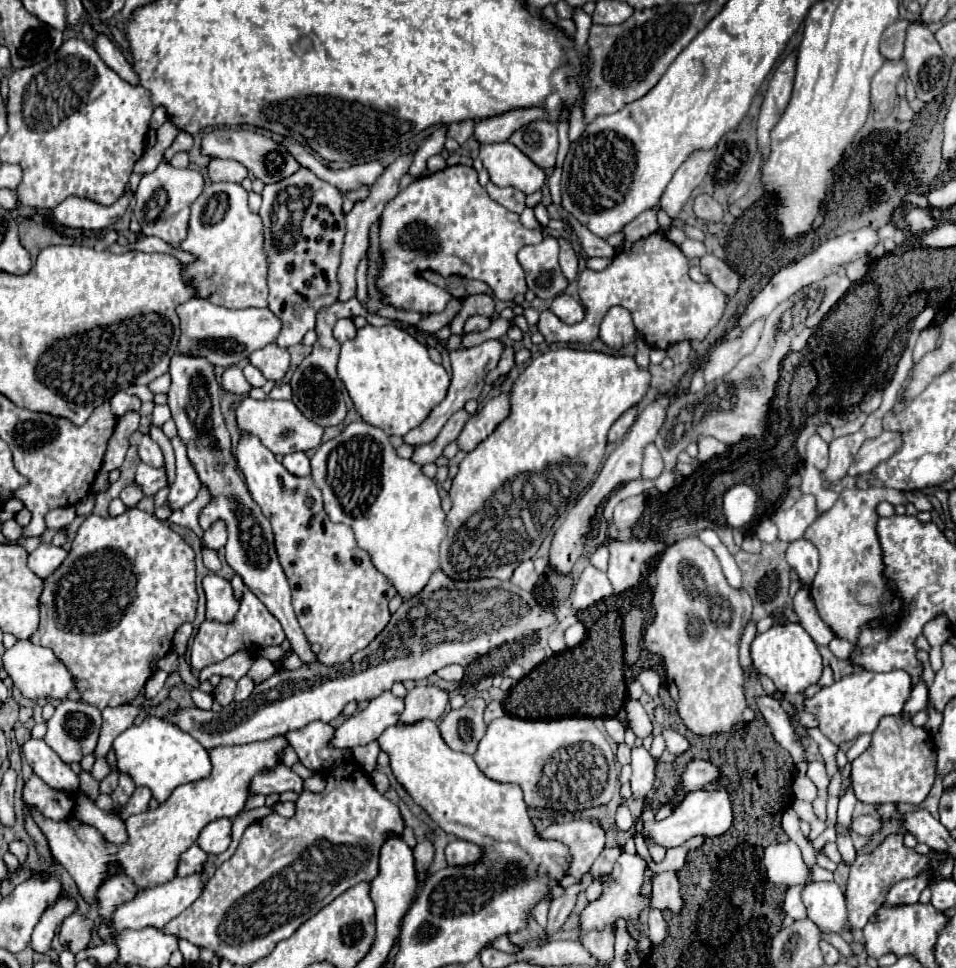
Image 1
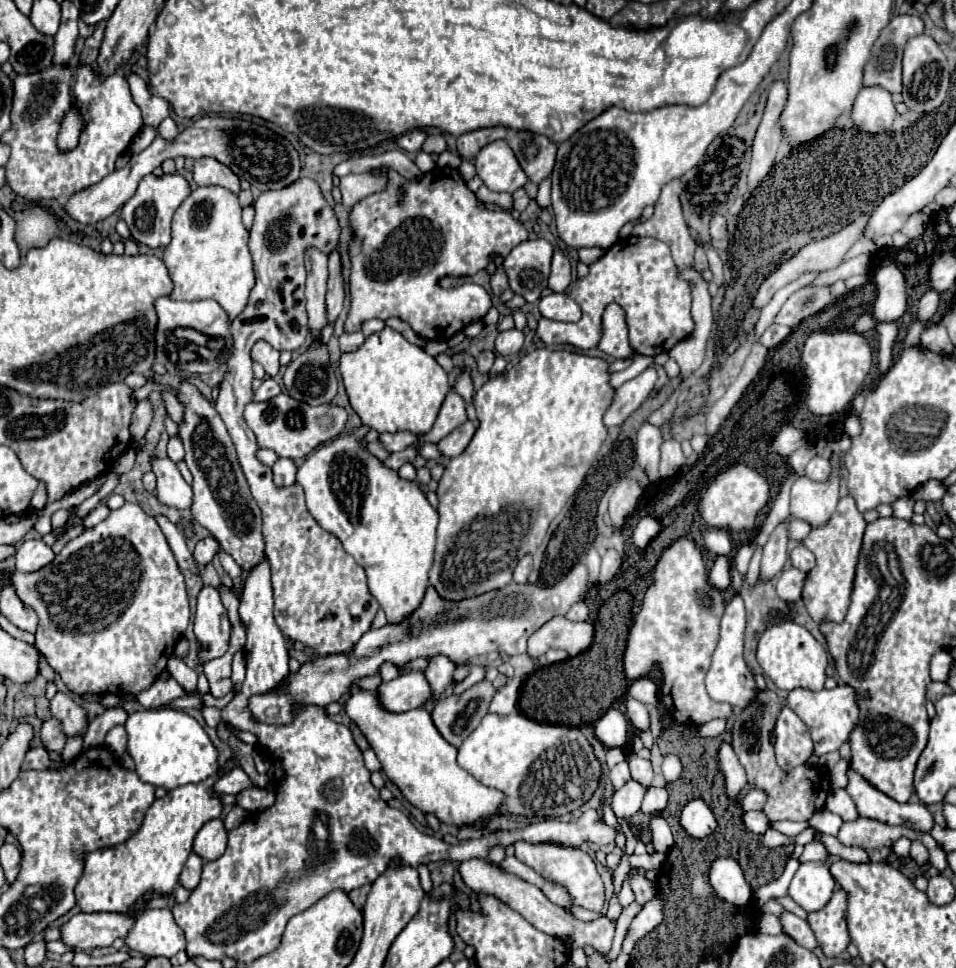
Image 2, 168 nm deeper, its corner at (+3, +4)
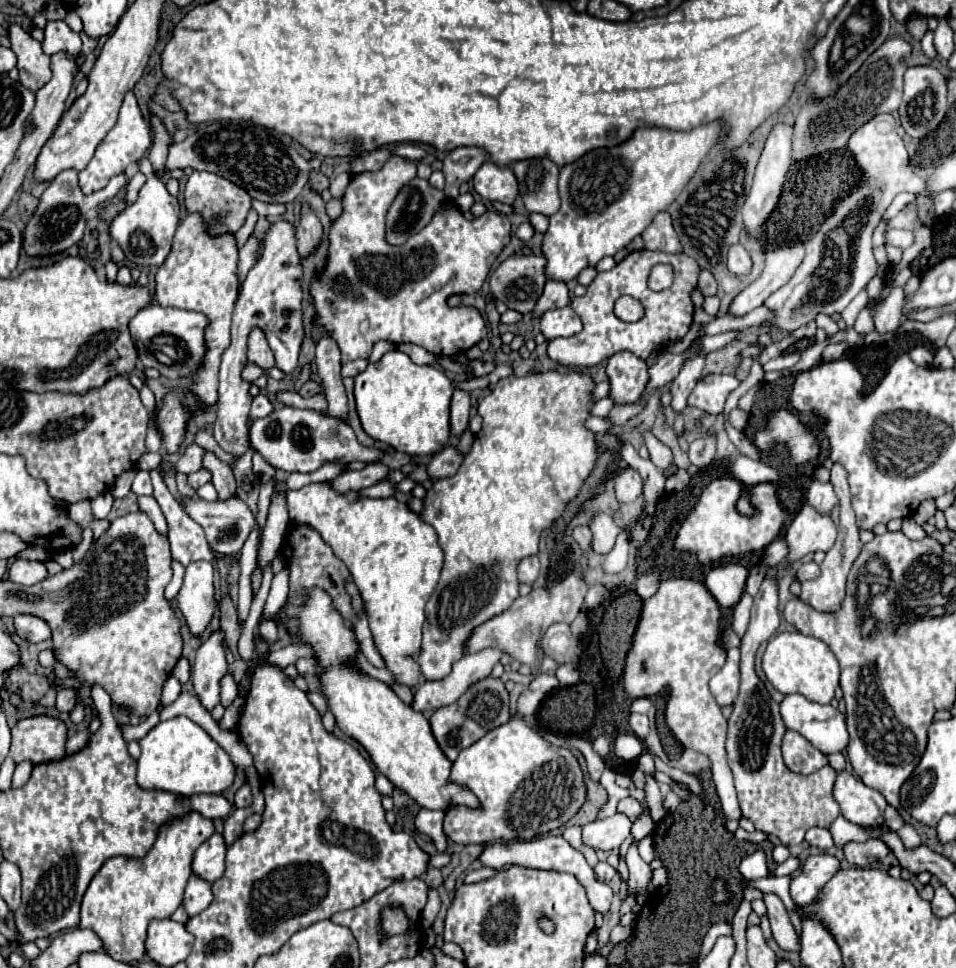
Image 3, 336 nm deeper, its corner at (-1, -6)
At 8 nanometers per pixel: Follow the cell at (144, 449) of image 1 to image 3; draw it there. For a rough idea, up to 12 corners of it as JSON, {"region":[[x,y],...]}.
{"region":[[184,500],[216,554],[238,554],[254,514],[232,500]]}

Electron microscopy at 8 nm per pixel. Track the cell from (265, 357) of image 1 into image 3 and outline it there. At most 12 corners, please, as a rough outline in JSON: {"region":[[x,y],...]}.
{"region":[[260,328],[248,336],[248,362],[274,366],[274,354]]}

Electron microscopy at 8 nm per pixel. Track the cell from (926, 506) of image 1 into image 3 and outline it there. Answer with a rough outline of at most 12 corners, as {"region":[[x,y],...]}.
{"region":[[926,500],[914,512],[914,520],[924,524],[934,516],[934,500]]}

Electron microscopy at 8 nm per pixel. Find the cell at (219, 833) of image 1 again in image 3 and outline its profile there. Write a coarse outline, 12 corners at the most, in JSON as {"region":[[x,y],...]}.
{"region":[[212,834],[192,858],[192,872],[206,882],[224,874],[226,844]]}

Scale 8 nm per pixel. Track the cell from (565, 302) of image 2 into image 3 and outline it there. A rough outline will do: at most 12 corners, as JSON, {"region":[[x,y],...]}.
{"region":[[570,306],[544,312],[546,340],[568,338],[582,330]]}

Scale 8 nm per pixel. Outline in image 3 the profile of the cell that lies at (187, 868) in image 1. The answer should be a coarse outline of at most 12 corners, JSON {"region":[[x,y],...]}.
{"region":[[190,876],[184,908],[196,916],[212,902],[210,882]]}

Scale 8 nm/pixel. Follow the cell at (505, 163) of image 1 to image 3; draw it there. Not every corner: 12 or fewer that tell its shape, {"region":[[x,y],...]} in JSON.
{"region":[[486,160],[472,178],[488,202],[512,204],[518,182],[510,168]]}

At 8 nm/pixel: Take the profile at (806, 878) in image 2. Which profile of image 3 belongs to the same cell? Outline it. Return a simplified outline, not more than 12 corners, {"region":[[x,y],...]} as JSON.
{"region":[[830,854],[808,856],[790,882],[798,906],[818,890],[840,870]]}

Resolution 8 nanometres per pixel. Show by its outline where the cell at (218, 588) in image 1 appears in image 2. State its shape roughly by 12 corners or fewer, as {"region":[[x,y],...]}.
{"region":[[202,584],[194,618],[200,662],[224,656],[232,624],[218,590]]}

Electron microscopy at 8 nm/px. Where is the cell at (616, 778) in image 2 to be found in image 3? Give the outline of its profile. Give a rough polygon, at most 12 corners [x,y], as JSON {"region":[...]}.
{"region":[[634,798],[620,800],[618,812],[634,820],[640,816],[640,802]]}

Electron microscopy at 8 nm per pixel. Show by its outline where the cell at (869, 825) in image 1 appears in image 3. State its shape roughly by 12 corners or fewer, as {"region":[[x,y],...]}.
{"region":[[882,840],[850,842],[844,856],[866,868],[890,854]]}

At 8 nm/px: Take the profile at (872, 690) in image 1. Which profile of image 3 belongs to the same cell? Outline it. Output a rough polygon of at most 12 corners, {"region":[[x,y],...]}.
{"region":[[800,694],[780,702],[786,730],[824,754],[848,744],[846,718]]}

